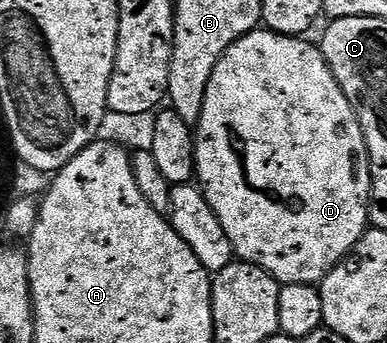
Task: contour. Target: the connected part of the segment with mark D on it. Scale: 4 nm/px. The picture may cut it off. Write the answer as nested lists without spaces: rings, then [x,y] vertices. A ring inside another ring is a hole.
[[[259,27],[254,32],[244,35],[216,63],[212,79],[208,79],[208,91],[204,95],[204,111],[200,115],[194,138],[194,167],[196,181],[205,193],[212,211],[220,219],[228,239],[232,239],[235,254],[241,260],[252,263],[268,275],[278,280],[279,286],[292,283],[318,285],[337,267],[346,256],[354,250],[354,245],[361,239],[368,228],[370,220],[370,160],[366,150],[364,131],[358,117],[350,106],[350,100],[344,95],[340,83],[332,75],[324,59],[321,48],[301,36],[274,33],[267,27]]]

